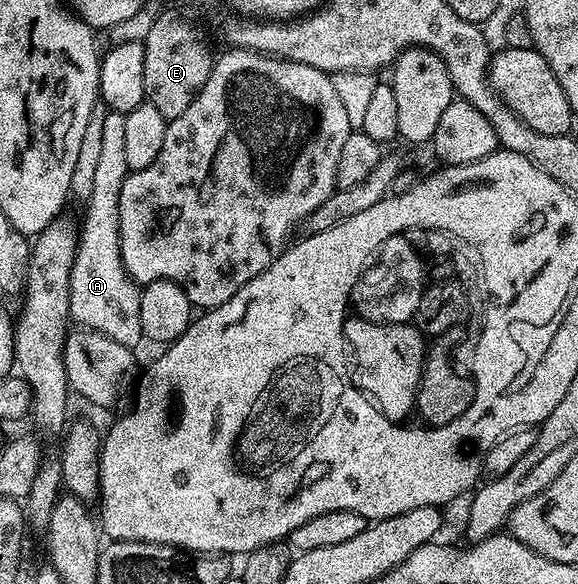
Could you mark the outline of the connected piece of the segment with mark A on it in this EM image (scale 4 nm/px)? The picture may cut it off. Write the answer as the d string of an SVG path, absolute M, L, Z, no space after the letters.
M108 111L105 115L105 119L103 120L105 123L105 127L103 128L103 137L102 137L102 146L101 146L101 155L99 156L97 172L95 172L95 178L93 179L93 191L91 192L90 196L86 198L85 205L87 205L87 218L83 221L83 229L81 225L81 230L78 232L79 234L79 249L75 253L75 262L73 263L73 271L71 272L71 278L69 279L69 307L71 308L71 321L78 323L80 326L89 328L89 329L96 329L97 331L101 331L105 335L109 335L109 339L117 339L117 343L121 343L122 345L130 345L132 347L138 346L138 341L142 342L144 340L143 332L141 331L141 299L139 298L141 289L140 286L136 285L134 281L132 281L131 277L125 271L125 263L121 259L121 243L119 242L119 200L121 199L121 183L125 183L129 176L129 170L127 164L125 163L125 119L123 118L122 113L116 113L114 111Z

